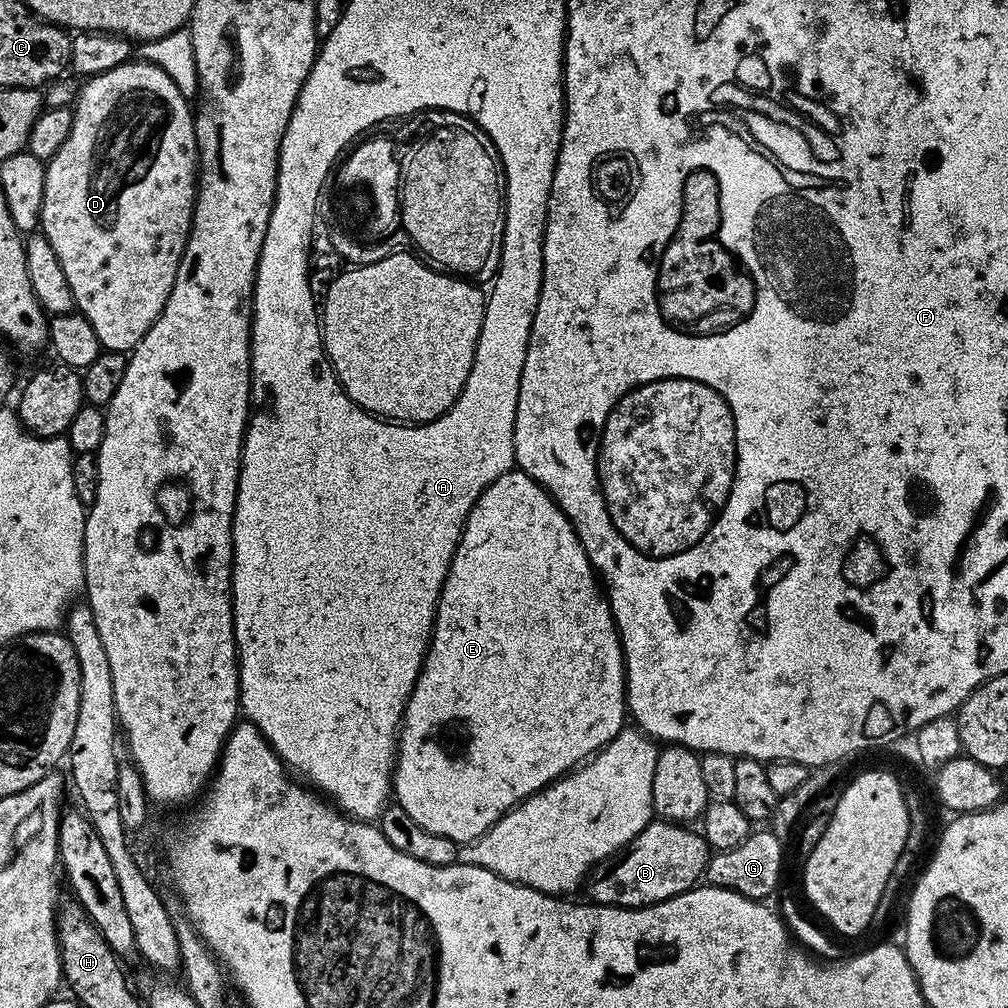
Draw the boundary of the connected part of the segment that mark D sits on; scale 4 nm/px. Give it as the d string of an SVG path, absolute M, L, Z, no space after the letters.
M129 62L114 66L114 70L106 70L97 76L89 76L80 85L80 93L72 108L72 129L62 142L58 154L54 154L47 161L46 190L42 198L42 214L40 228L42 234L54 246L54 254L62 262L62 270L66 270L66 282L74 294L76 308L94 326L94 334L98 334L101 349L109 352L131 353L132 349L142 342L142 338L154 326L154 322L162 314L166 302L170 298L170 290L176 281L180 259L192 233L192 212L196 208L196 194L198 191L198 149L196 146L196 121L193 109L190 107L189 97L184 96L170 82L166 70L158 70L153 64Z

